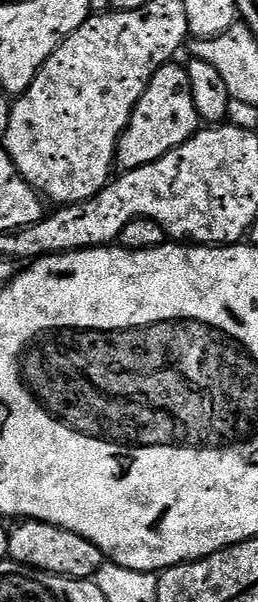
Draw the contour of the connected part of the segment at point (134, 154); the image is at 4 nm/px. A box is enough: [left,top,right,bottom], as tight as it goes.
[116,63,202,172]

